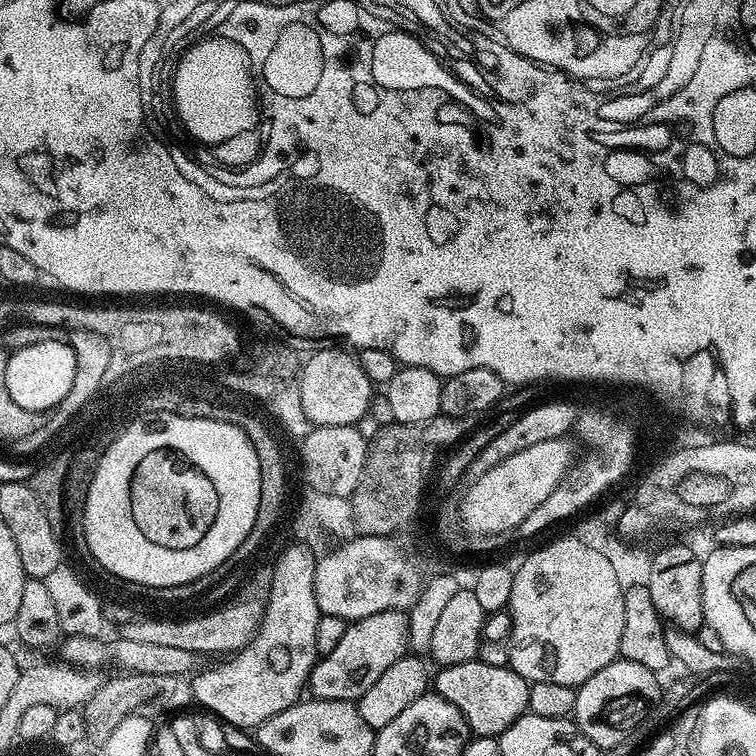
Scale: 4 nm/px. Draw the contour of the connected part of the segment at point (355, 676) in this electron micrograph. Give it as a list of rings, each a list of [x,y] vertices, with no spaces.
[[[393,610],[370,614],[361,620],[351,621],[347,625],[338,647],[330,654],[320,656],[313,666],[312,672],[308,676],[308,688],[311,695],[318,700],[351,700],[353,702],[359,700],[362,694],[366,694],[366,690],[370,690],[370,686],[374,686],[376,679],[389,666],[394,666],[394,662],[398,662],[398,658],[402,658],[409,651],[408,618],[407,611]]]

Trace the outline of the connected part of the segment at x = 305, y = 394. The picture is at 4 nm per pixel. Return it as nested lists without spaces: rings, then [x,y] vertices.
[[[343,347],[321,348],[304,364],[298,385],[301,390],[302,410],[312,426],[355,426],[368,415],[372,404],[374,386],[362,370],[359,359]]]

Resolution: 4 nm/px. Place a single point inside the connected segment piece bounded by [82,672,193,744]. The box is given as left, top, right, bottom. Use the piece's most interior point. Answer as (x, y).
(130, 694)

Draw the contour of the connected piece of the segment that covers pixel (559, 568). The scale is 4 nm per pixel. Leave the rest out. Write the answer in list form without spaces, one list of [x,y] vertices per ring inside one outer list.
[[[573,534],[561,540],[552,540],[532,552],[520,568],[515,569],[514,590],[510,590],[510,640],[512,649],[507,663],[522,679],[533,684],[558,682],[576,688],[585,684],[602,666],[617,659],[622,642],[622,598],[624,589],[618,584],[617,575],[606,555],[598,554],[593,547],[578,542]]]

